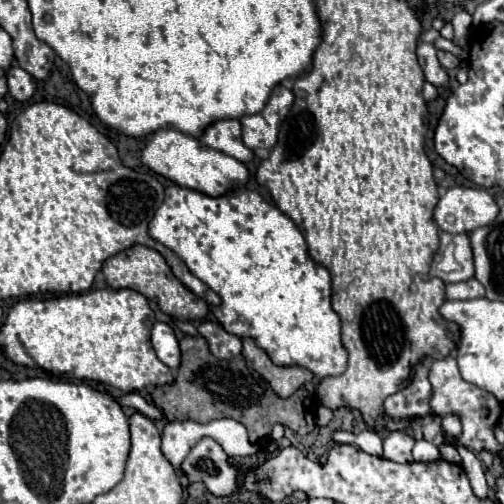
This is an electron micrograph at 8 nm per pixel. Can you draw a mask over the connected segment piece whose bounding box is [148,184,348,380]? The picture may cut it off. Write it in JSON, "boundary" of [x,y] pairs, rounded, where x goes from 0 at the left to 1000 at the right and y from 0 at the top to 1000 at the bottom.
{"boundary":[[[345,365],[329,373],[329,393],[310,417],[294,464],[349,500],[373,536],[437,587],[440,603],[425,607],[421,623],[448,659],[476,671],[500,671],[548,726],[599,726],[635,754],[671,746],[687,734],[690,698],[675,671],[675,631],[659,611],[655,540],[615,512],[591,448],[548,409],[524,401],[512,381],[464,373],[437,393],[417,393],[401,381]]]}

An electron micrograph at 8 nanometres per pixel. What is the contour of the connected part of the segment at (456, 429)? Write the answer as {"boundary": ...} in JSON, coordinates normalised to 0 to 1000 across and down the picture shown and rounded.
{"boundary":[[[885,821],[877,825],[877,849],[893,869],[909,869],[917,857],[917,841],[913,841],[913,825],[909,821]]]}

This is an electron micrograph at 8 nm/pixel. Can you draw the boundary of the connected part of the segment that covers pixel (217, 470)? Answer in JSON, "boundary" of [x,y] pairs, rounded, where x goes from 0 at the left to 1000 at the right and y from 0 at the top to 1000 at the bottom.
{"boundary":[[[401,869],[365,909],[357,933],[377,956],[405,956],[421,980],[472,972],[472,925],[452,921],[452,901],[421,869]]]}

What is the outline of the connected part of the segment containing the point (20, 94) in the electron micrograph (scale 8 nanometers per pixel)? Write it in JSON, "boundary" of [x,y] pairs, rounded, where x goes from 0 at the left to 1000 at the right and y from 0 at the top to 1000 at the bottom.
{"boundary":[[[24,131],[16,139],[16,179],[28,198],[52,202],[67,187],[67,159],[40,131]]]}

